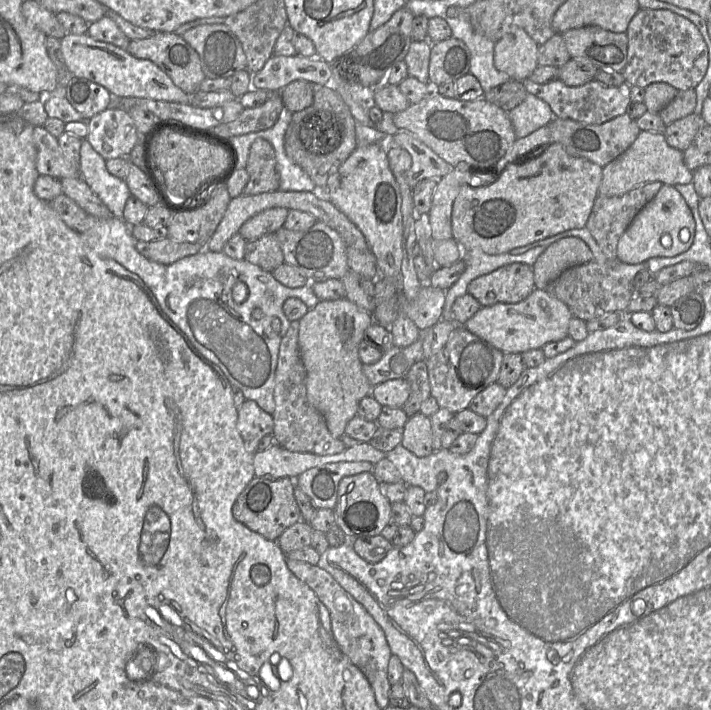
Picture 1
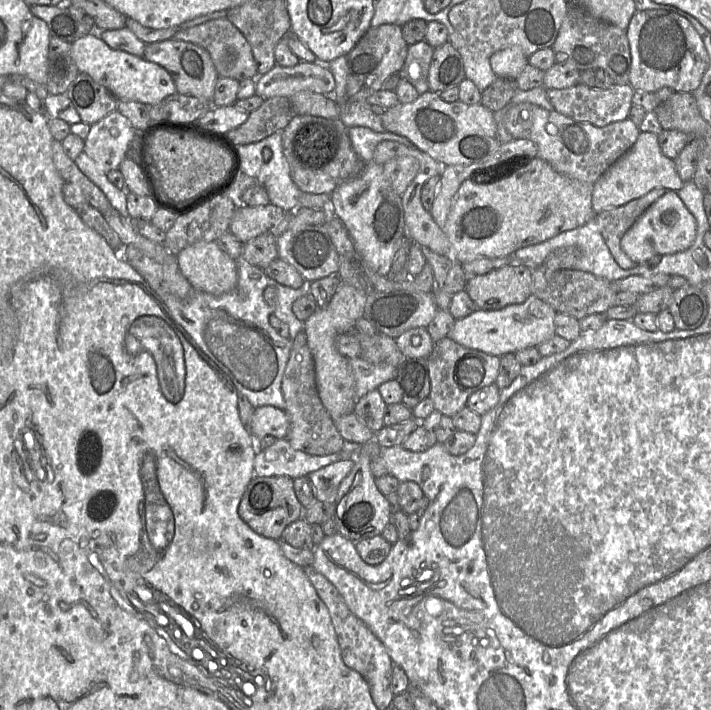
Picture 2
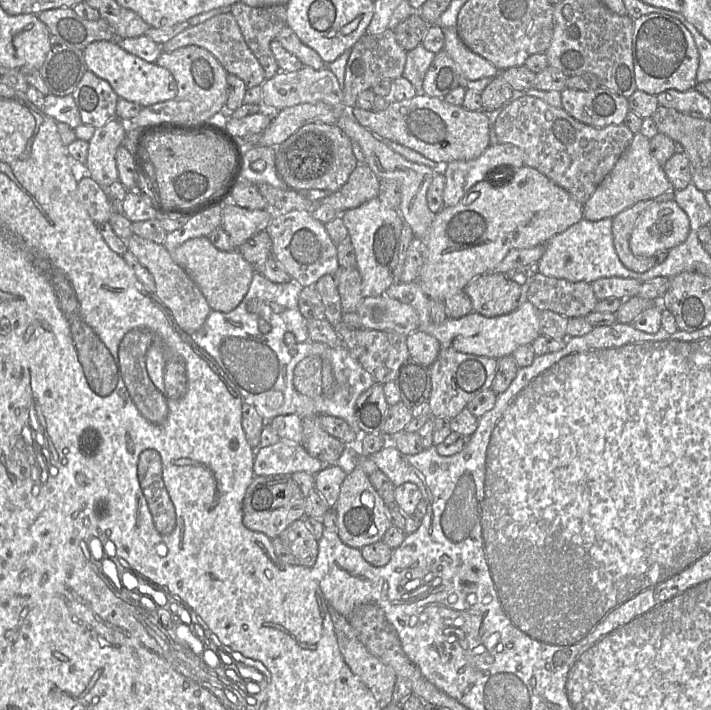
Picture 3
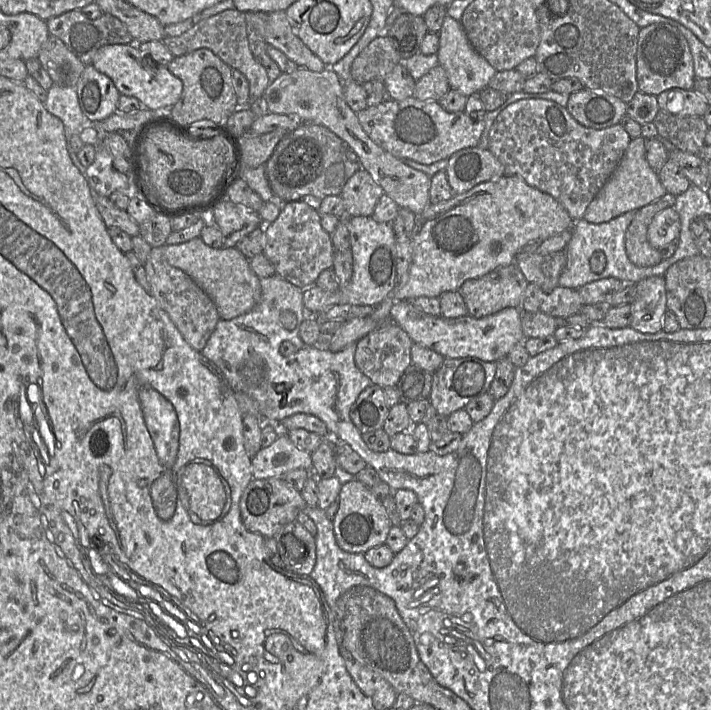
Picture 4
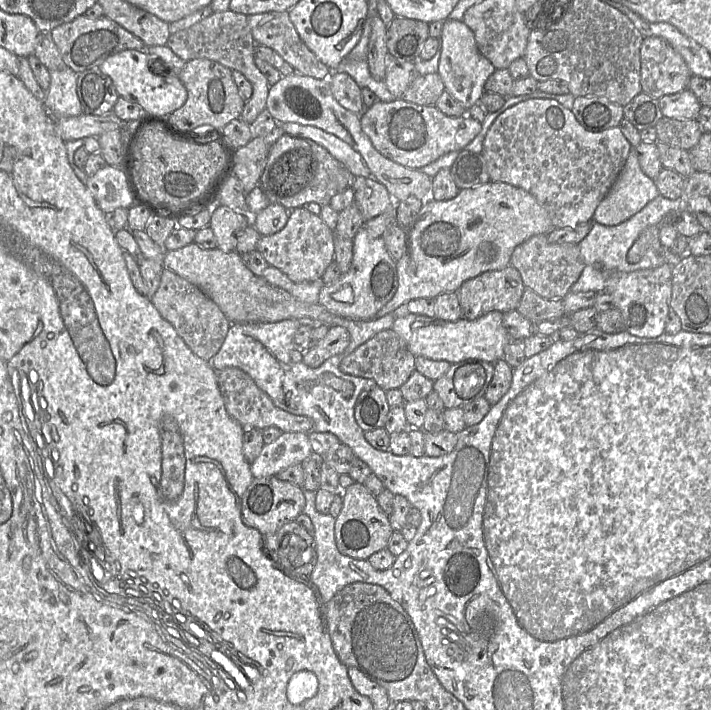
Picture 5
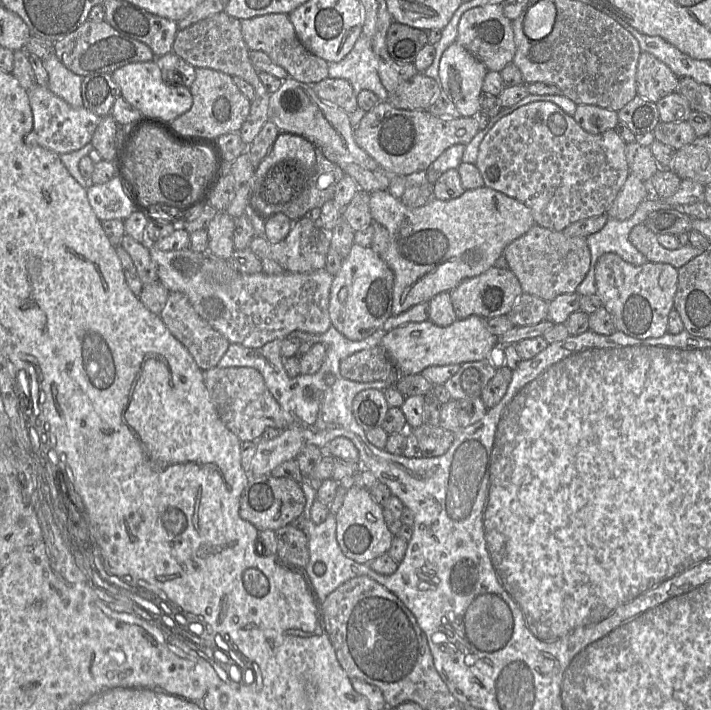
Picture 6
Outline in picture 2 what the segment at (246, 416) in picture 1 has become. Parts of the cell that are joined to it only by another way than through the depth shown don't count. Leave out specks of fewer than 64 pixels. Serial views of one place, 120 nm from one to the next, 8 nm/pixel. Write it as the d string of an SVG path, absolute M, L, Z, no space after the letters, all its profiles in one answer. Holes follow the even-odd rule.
M260 406L254 409L248 428L254 439L266 435L276 439L286 438L289 431L289 419L284 410L273 406Z

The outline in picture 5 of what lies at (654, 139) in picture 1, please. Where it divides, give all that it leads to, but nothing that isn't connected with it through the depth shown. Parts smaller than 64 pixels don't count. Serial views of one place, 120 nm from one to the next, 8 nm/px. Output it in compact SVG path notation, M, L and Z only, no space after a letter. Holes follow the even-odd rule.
M632 147L618 178L597 206L592 221L605 226L618 225L657 196L659 191L654 180L642 171L637 151Z

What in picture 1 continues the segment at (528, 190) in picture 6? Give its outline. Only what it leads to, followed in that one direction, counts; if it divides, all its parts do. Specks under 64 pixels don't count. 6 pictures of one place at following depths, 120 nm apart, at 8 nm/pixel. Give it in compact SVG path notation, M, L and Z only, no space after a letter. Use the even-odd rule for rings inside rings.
M626 113L600 125L584 124L554 117L547 127L550 132L550 143L559 143L568 154L585 158L601 167L606 166L624 153L641 131L636 120L630 118Z

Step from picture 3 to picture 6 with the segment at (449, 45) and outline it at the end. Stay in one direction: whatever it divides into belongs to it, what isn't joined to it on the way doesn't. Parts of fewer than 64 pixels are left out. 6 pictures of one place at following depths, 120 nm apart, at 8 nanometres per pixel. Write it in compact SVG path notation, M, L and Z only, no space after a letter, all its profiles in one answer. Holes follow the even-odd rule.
M456 41L442 54L439 66L439 83L462 117L475 117L475 114L479 113L482 84L487 72L486 66Z

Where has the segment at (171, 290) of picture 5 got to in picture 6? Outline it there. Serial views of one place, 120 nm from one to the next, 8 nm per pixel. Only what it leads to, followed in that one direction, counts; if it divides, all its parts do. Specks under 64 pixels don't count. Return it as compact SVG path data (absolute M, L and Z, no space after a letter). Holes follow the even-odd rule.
M169 292L160 318L170 333L189 351L202 371L216 367L229 347L229 341L198 315L187 296L181 292Z

